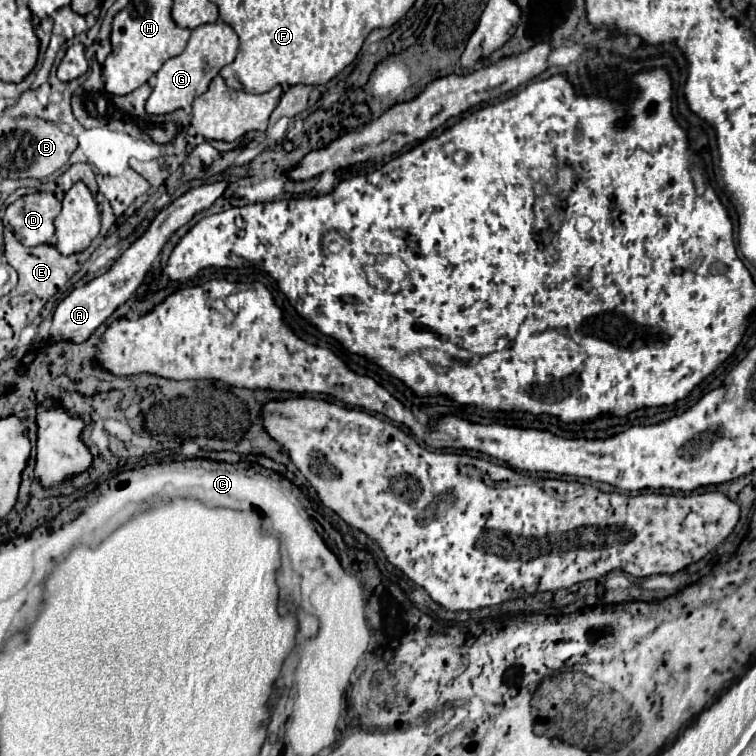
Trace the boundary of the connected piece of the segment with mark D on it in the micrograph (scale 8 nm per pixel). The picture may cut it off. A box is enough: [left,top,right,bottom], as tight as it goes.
[4,191,60,245]

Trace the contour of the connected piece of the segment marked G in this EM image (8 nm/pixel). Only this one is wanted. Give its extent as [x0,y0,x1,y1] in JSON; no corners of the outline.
[146,21,238,115]

